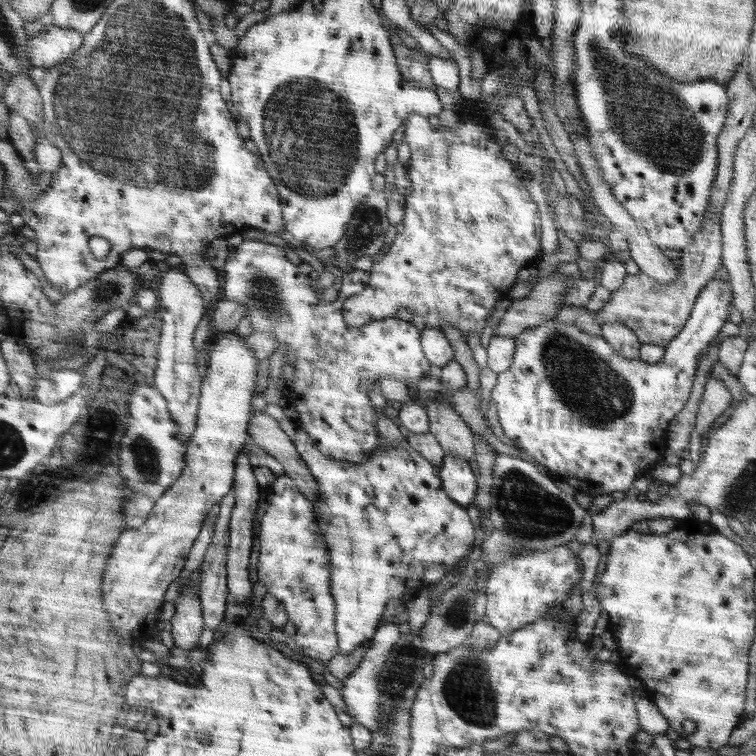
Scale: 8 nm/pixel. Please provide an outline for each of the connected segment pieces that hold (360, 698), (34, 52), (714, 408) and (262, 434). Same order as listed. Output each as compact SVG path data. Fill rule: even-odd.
M397 621L392 623L382 624L381 628L378 628L378 633L370 640L370 648L364 653L364 659L362 663L358 665L358 669L347 677L344 681L344 689L341 691L344 702L346 703L346 713L352 716L354 722L365 726L370 732L376 733L376 730L380 728L378 719L382 719L380 716L380 690L378 690L378 676L382 672L382 666L390 654L390 649L394 647L394 644L400 640L403 635L403 629L405 627L399 624Z
M54 24L46 25L38 36L31 36L29 40L30 62L34 67L50 68L63 63L72 53L82 46L83 34L71 28L57 27Z
M710 374L704 385L702 399L697 410L695 430L701 435L704 444L706 436L712 430L712 423L731 406L733 397L721 379Z
M256 411L249 420L248 428L252 444L258 444L267 454L282 464L285 474L294 479L297 487L310 500L316 500L320 490L306 463L298 454L296 445L280 429L274 418L265 411Z

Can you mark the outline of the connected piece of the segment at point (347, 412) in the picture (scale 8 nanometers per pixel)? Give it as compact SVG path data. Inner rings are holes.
M245 240L234 249L235 252L228 255L223 267L223 298L244 303L247 308L245 316L253 331L273 334L277 340L277 348L279 344L288 346L288 362L285 365L293 368L294 376L293 387L284 396L296 405L296 424L305 428L311 441L322 454L350 462L366 460L374 451L380 449L379 436L376 436L379 430L376 430L374 424L374 408L368 400L368 388L378 378L394 378L407 386L417 386L423 376L431 374L428 372L429 360L424 358L421 340L418 340L421 338L418 328L414 328L412 322L404 322L395 316L388 320L373 321L360 328L346 324L345 300L369 286L371 277L368 271L354 268L354 271L345 274L336 300L324 304L320 302L320 292L312 288L308 275L302 274L298 266L286 260L280 247L259 240Z

